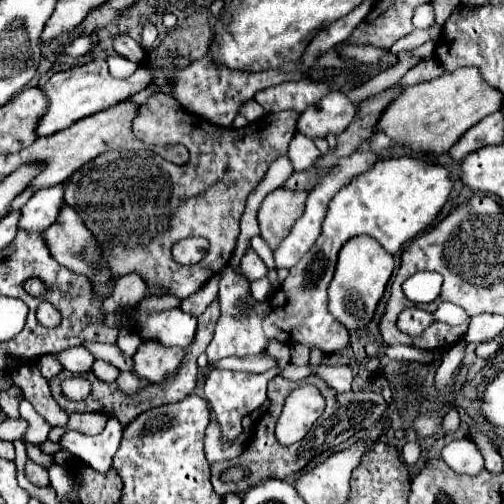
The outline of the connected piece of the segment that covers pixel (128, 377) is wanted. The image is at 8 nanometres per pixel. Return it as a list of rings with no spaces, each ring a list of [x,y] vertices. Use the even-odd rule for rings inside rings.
[[[119,374],[117,384],[119,384],[121,392],[123,392],[123,394],[129,394],[129,396],[131,396],[131,394],[137,394],[137,392],[145,386],[145,382],[139,380],[139,378],[133,376],[133,374]]]

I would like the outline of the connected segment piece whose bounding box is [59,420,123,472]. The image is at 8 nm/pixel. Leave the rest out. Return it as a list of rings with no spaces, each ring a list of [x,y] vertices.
[[[109,420],[105,430],[97,436],[87,436],[81,432],[65,432],[59,440],[59,446],[71,452],[73,456],[79,456],[97,472],[107,472],[117,452],[117,442],[121,440],[121,434],[123,426],[117,420]]]

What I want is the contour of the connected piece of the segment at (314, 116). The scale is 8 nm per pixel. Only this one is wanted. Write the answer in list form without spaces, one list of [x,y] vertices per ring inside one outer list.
[[[331,92],[331,94],[327,94],[317,106],[309,106],[309,108],[301,114],[297,128],[299,128],[299,132],[301,132],[303,136],[307,136],[307,138],[325,138],[327,134],[339,136],[339,134],[353,122],[353,118],[357,116],[357,112],[359,112],[359,104],[351,102],[343,92]]]

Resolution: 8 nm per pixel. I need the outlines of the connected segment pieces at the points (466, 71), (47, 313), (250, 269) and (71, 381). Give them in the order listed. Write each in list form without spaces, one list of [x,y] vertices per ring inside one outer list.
[[[459,68],[453,74],[443,74],[435,80],[421,82],[421,84],[405,88],[403,94],[397,96],[397,100],[393,100],[393,104],[389,104],[389,108],[385,108],[385,112],[379,118],[379,124],[375,124],[375,132],[385,132],[393,140],[391,148],[411,150],[415,154],[443,154],[471,126],[475,126],[485,116],[497,112],[501,108],[501,100],[503,100],[501,92],[495,92],[495,88],[491,88],[491,86],[487,88],[485,80],[483,80],[483,76],[477,68]]]
[[[48,302],[40,304],[36,316],[39,324],[45,328],[57,327],[61,322],[60,312]]]
[[[251,246],[247,248],[245,256],[241,258],[241,262],[239,262],[239,266],[237,266],[235,270],[237,270],[239,274],[243,274],[249,282],[267,276],[267,266],[263,264],[263,260],[255,254],[255,250],[253,250]]]
[[[73,376],[65,378],[61,382],[61,390],[71,400],[85,400],[91,394],[91,382],[85,376]]]

